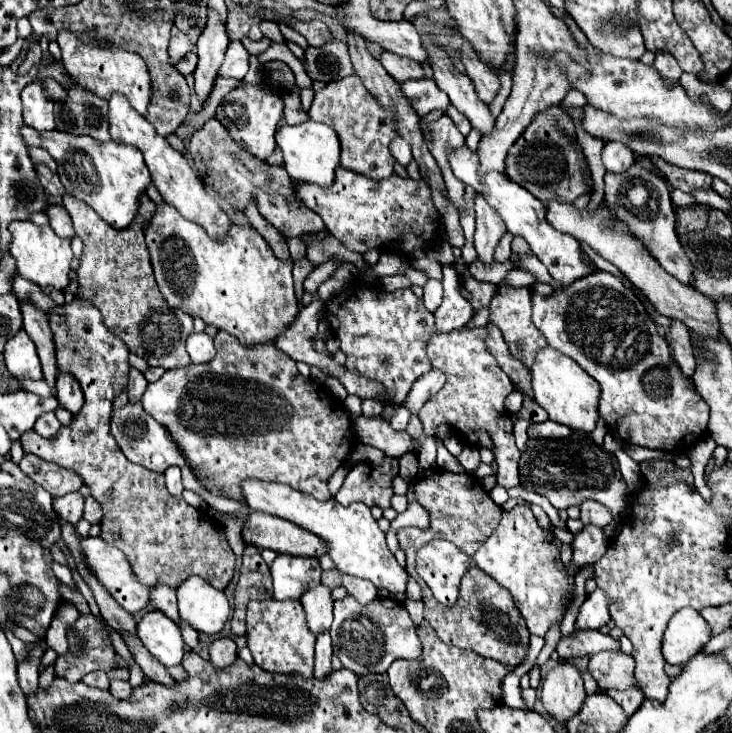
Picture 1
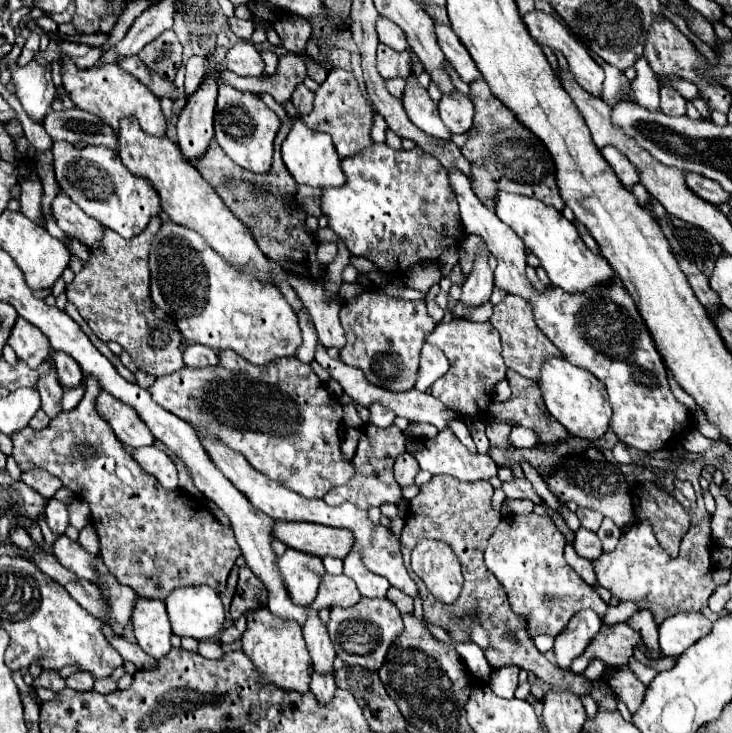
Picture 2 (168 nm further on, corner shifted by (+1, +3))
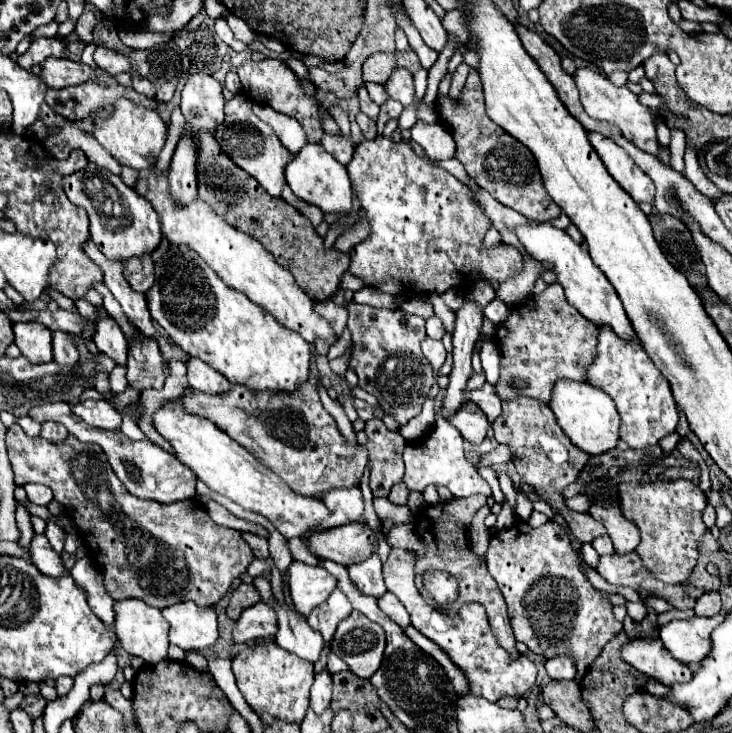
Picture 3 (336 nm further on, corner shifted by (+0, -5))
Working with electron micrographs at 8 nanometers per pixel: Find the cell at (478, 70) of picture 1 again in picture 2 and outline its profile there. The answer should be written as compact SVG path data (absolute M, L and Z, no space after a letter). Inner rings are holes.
M437 24L435 28L437 36L439 36L439 46L443 48L447 60L451 62L451 66L457 70L459 78L467 84L475 82L477 78L481 78L481 72L477 70L473 58L469 56L467 48L461 44L461 40L457 38L457 34L451 30L451 26L443 26L443 24Z

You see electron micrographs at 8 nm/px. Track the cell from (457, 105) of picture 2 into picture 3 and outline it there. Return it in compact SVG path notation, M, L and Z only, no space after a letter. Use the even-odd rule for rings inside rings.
M462 62L462 64L456 68L456 72L454 72L454 76L452 76L452 88L450 88L450 96L452 96L454 100L456 100L456 96L460 94L460 88L464 86L464 80L466 80L468 72L470 72L470 66L468 66L466 62Z

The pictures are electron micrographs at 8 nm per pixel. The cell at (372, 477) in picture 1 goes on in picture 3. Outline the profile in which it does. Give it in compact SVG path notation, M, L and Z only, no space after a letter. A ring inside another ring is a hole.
M382 420L366 422L368 454L370 454L370 490L374 496L388 496L390 488L402 480L402 450L406 440L398 432L390 432Z

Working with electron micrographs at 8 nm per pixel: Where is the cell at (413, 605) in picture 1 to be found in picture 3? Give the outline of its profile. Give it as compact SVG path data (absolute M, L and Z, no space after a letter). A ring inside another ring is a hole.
M386 592L382 598L378 598L378 606L380 606L380 610L382 610L390 620L394 620L398 626L402 626L402 628L410 626L410 616L408 616L406 608L402 606L402 602L400 602L392 592Z

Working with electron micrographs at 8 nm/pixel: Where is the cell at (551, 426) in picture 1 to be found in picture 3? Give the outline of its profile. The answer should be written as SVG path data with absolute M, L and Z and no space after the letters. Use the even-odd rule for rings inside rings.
M498 444L492 452L484 454L480 458L478 464L474 464L476 468L486 468L486 466L494 466L494 464L500 464L500 462L508 462L510 460L510 452L508 452L508 446L504 444Z

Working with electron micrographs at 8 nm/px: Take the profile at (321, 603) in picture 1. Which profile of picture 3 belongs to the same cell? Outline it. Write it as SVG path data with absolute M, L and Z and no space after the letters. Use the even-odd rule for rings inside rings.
M322 670L320 674L316 674L312 690L310 690L310 708L314 714L322 714L328 704L330 704L330 696L332 696L332 676L328 670Z

